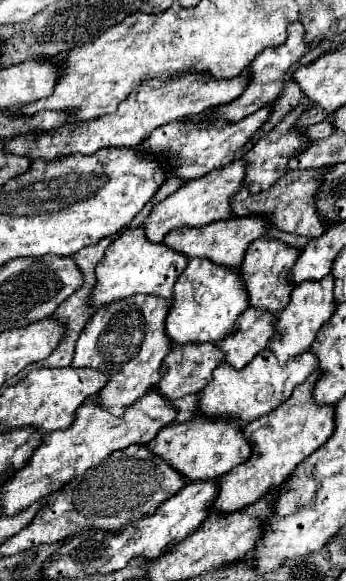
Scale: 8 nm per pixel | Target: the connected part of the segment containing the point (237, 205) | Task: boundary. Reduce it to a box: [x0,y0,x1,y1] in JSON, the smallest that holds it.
[230,168,326,238]

